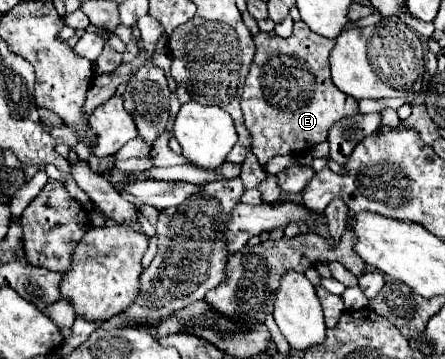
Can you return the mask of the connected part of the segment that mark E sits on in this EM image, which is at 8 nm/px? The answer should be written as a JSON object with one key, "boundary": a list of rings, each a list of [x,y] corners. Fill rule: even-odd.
{"boundary":[[[302,21],[294,23],[294,31],[288,39],[282,39],[274,33],[264,33],[264,31],[256,33],[252,39],[256,43],[256,55],[244,83],[242,113],[244,113],[246,127],[252,133],[252,153],[258,157],[258,163],[264,165],[268,159],[276,155],[302,155],[310,151],[316,143],[326,141],[328,129],[336,121],[358,113],[358,101],[338,91],[338,87],[334,87],[330,79],[328,55],[330,55],[330,49],[334,47],[334,41],[312,33]]]}

